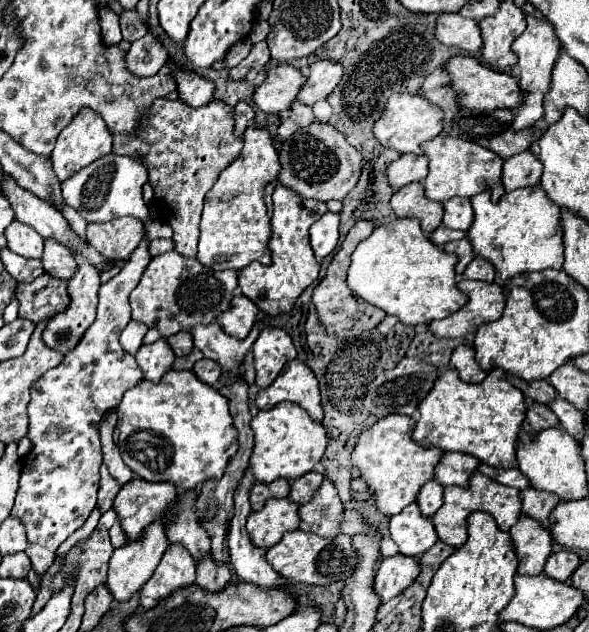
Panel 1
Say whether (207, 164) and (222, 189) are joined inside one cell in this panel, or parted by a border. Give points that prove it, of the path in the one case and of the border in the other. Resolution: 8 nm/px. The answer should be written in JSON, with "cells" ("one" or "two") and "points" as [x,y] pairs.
{"cells":"two","points":[[197,257],[205,196],[219,179],[219,174],[241,155],[241,150],[243,149],[242,138]]}

